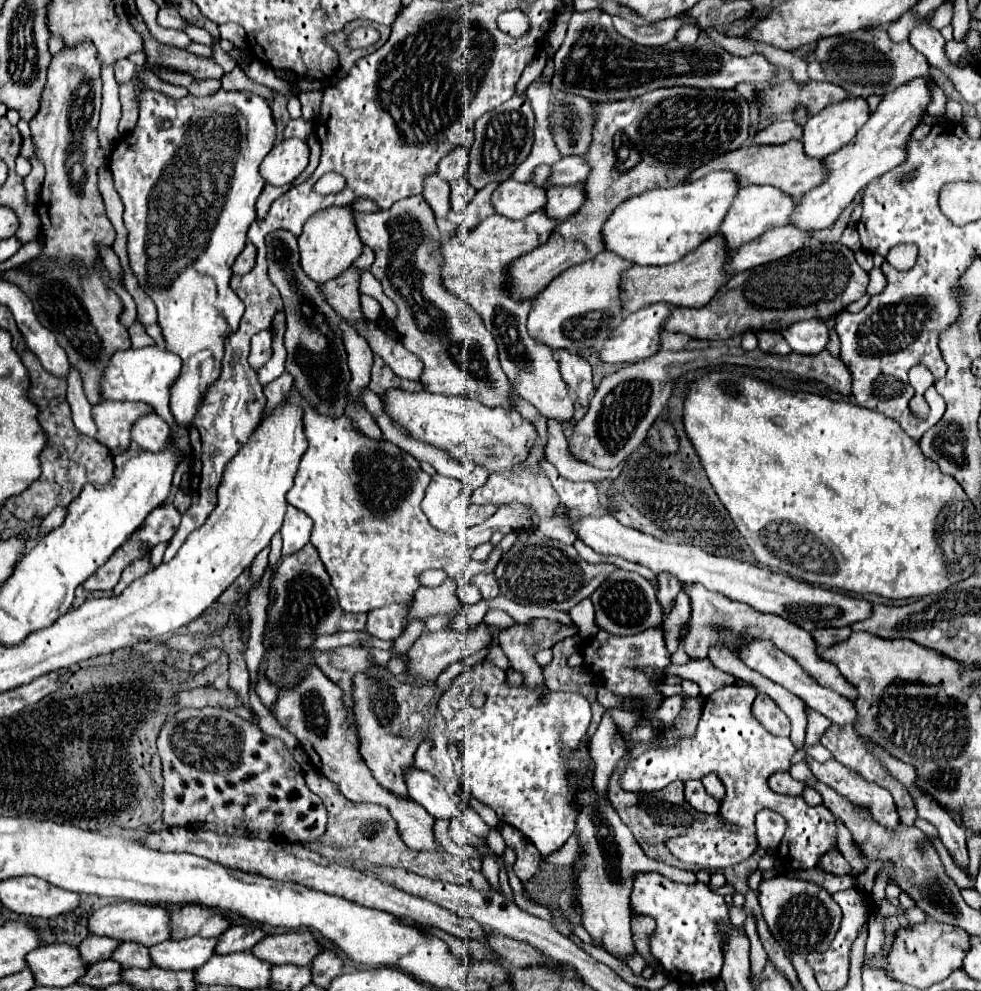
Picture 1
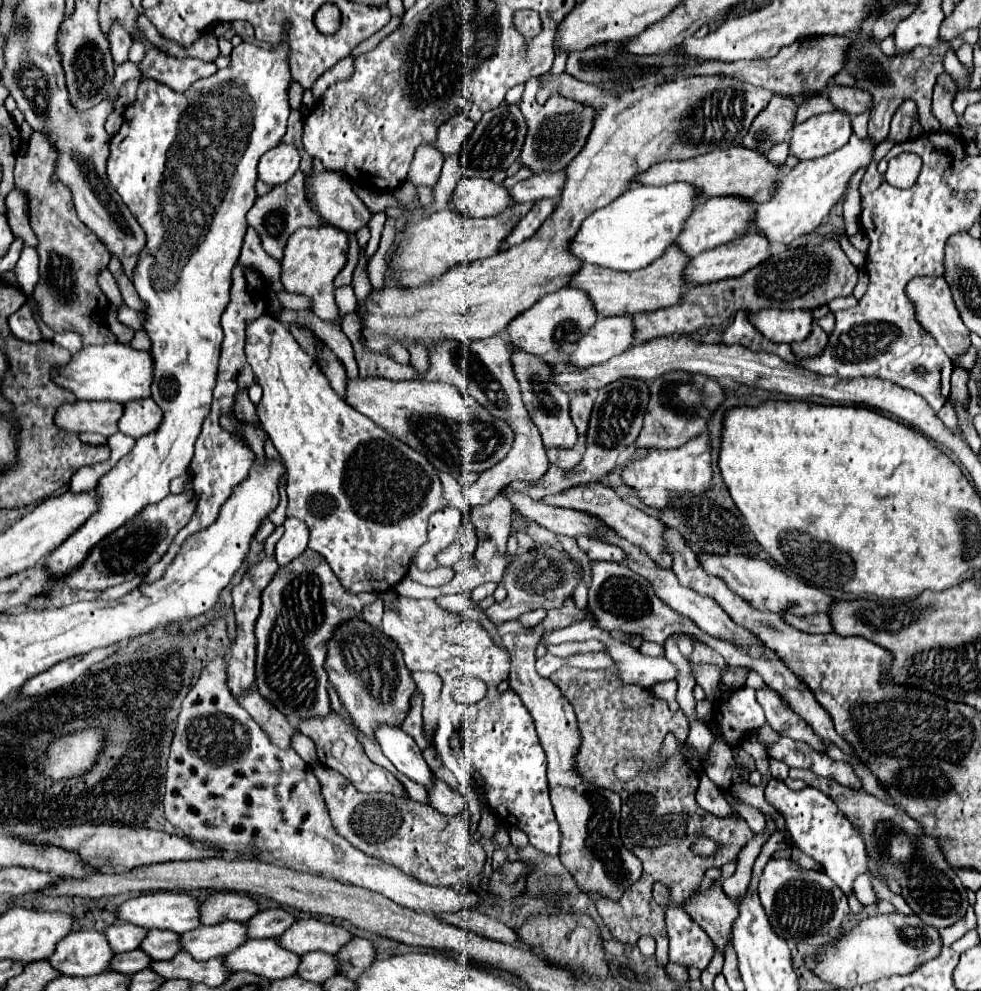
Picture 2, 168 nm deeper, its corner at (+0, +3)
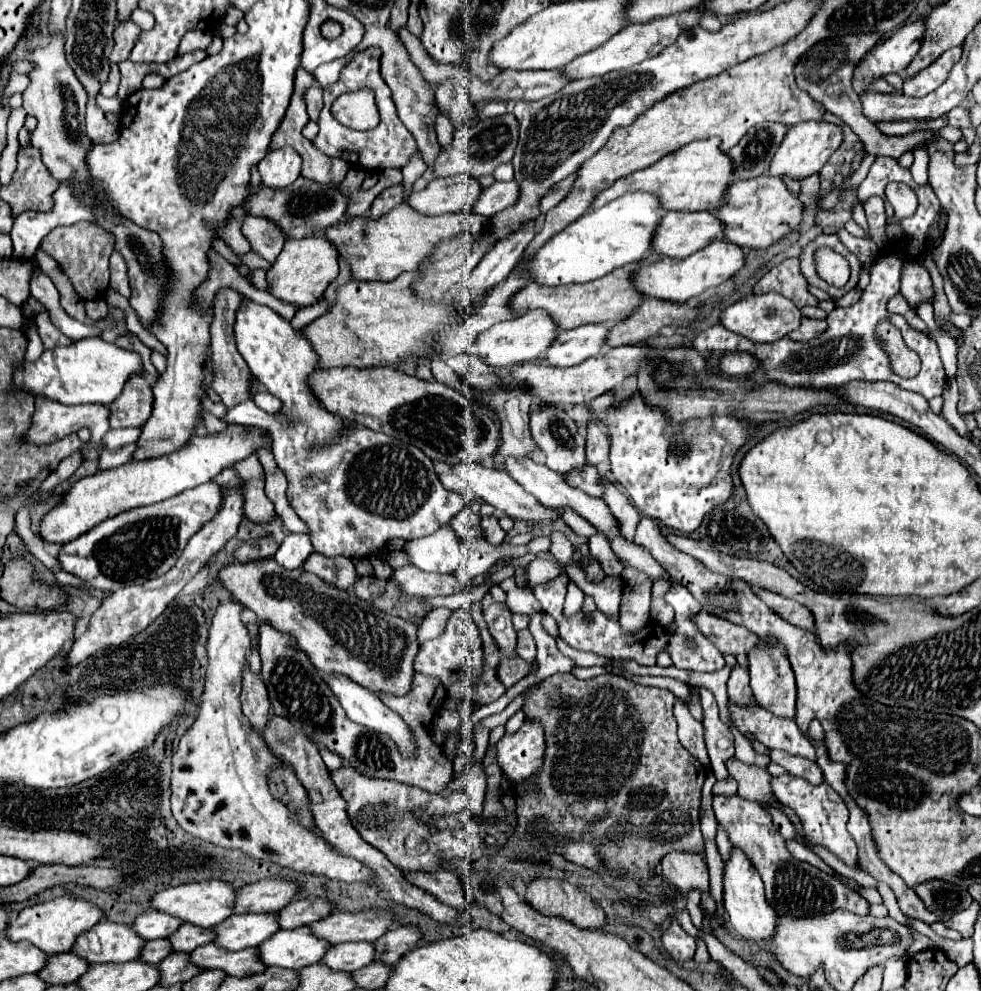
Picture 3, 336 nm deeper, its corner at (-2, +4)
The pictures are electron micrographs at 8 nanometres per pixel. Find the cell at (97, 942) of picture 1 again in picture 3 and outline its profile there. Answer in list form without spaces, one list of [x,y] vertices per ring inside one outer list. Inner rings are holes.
[[[151,910],[133,922],[133,930],[137,930],[137,934],[145,940],[157,940],[157,938],[169,938],[181,924],[183,924],[181,918],[173,918],[171,914]]]

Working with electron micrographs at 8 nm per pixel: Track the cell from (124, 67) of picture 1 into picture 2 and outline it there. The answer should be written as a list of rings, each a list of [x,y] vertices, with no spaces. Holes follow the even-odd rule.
[[[113,27],[111,33],[107,35],[109,43],[111,43],[111,55],[113,55],[113,61],[115,65],[121,65],[125,61],[129,61],[129,49],[133,45],[131,37],[121,29],[121,27]]]

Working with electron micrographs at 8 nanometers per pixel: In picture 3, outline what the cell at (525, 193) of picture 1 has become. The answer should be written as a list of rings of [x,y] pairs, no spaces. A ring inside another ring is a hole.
[[[467,174],[453,178],[435,178],[423,190],[413,190],[407,198],[407,206],[427,216],[463,212],[473,208],[479,194],[479,182],[475,178],[467,178]]]

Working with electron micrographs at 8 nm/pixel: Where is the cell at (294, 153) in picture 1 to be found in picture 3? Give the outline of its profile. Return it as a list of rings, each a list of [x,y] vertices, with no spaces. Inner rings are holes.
[[[293,148],[269,150],[259,162],[261,180],[269,188],[285,188],[301,174],[301,156]]]

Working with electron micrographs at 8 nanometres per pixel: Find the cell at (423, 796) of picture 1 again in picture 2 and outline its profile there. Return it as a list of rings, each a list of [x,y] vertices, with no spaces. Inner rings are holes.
[[[385,725],[379,727],[375,735],[383,755],[397,767],[399,773],[403,773],[405,777],[409,777],[411,781],[419,783],[425,789],[431,787],[433,773],[425,763],[421,749],[415,745],[415,741],[409,735],[403,733],[403,729]]]

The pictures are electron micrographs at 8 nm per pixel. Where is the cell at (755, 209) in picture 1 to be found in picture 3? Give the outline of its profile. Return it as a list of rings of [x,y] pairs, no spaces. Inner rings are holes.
[[[665,212],[653,232],[653,252],[687,258],[715,240],[723,240],[723,228],[711,212]]]

